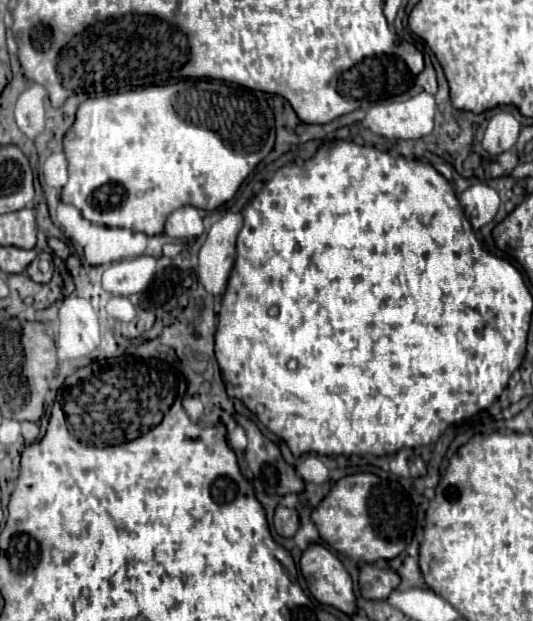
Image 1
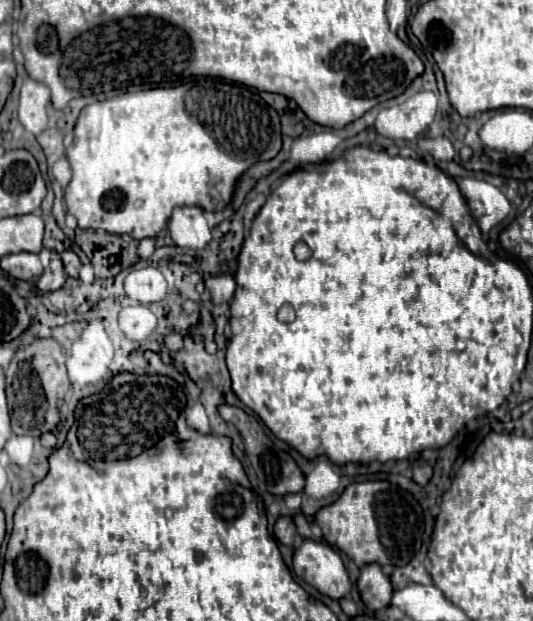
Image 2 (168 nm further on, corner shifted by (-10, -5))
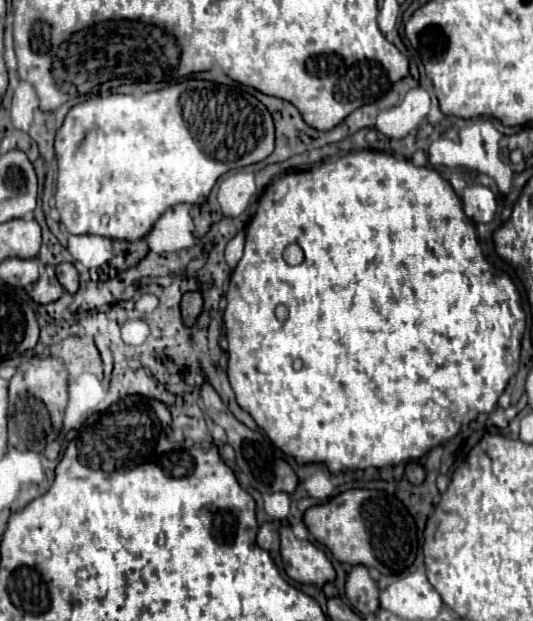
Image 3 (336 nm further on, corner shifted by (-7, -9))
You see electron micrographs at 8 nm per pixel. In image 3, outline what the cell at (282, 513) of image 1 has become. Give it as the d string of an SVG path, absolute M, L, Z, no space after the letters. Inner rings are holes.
M265 522L257 532L257 546L267 552L279 552L279 532L277 522Z

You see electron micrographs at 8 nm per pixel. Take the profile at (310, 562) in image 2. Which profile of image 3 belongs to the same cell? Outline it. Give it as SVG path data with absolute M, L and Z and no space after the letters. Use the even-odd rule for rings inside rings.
M285 524L279 526L279 536L283 570L291 580L301 584L323 586L325 582L331 582L335 578L335 570L329 558L313 542L295 538L291 528Z

